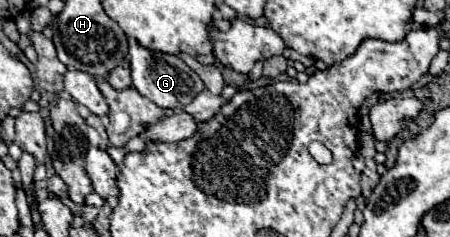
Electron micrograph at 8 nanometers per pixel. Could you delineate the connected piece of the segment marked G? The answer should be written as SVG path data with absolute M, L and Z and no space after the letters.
M128 38L128 42L130 42L130 68L132 68L134 88L144 98L152 100L156 106L182 110L186 104L190 104L204 90L204 82L200 80L200 76L192 68L188 68L180 60L180 56L152 52L152 50L140 46L134 38Z

